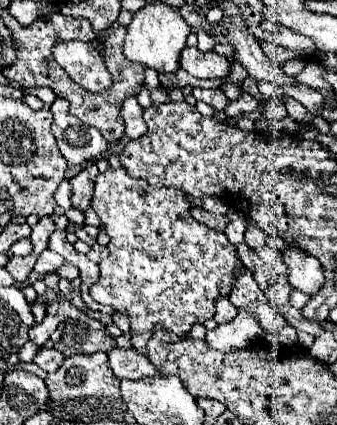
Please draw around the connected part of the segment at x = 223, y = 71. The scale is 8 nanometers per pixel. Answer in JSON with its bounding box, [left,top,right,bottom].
[182,47,230,79]

